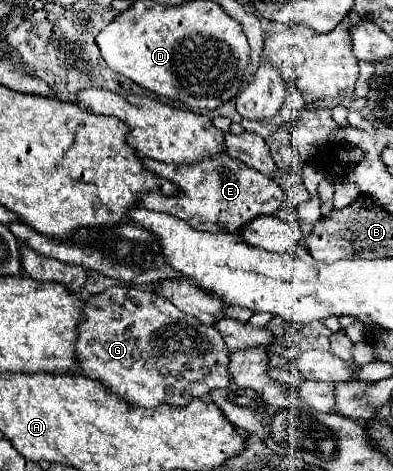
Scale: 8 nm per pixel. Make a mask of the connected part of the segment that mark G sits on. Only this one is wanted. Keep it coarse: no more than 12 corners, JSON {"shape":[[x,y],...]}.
{"shape":[[152,290],[86,300],[82,374],[134,406],[226,388],[214,326]]}

